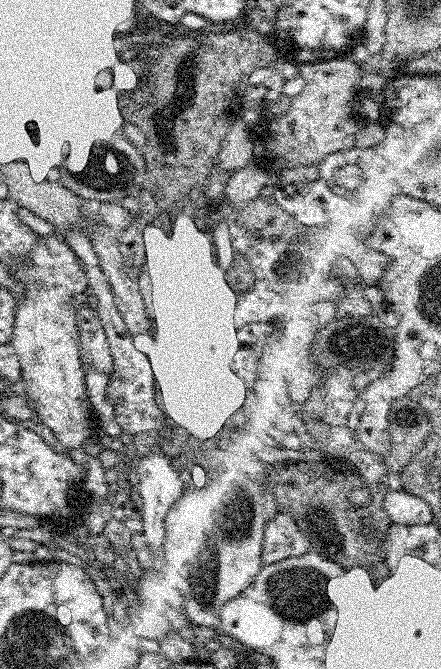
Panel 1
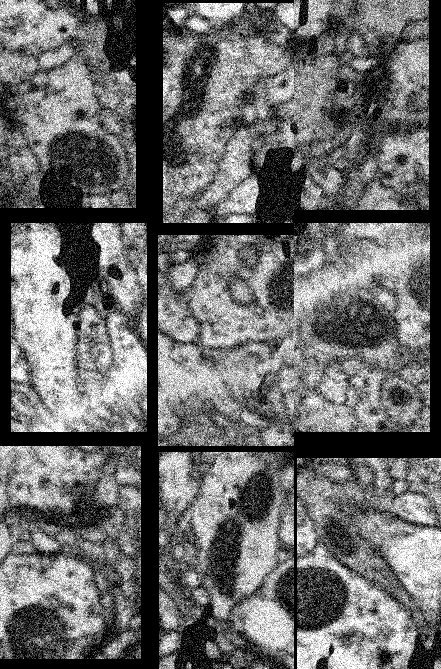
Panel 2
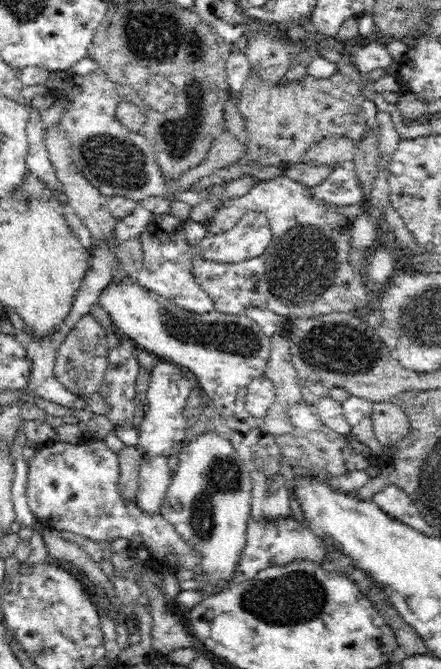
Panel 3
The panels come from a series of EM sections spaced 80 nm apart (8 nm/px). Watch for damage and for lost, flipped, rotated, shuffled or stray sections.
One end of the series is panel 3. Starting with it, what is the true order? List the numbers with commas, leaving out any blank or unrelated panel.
3, 2, 1

